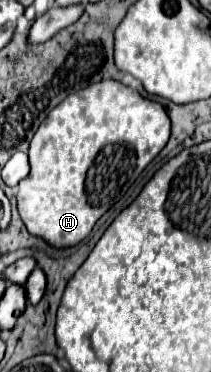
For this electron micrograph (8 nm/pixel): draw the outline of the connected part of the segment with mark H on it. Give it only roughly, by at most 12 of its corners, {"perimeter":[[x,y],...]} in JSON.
{"perimeter":[[101,80],[37,128],[17,208],[79,244],[169,140],[169,116]]}

